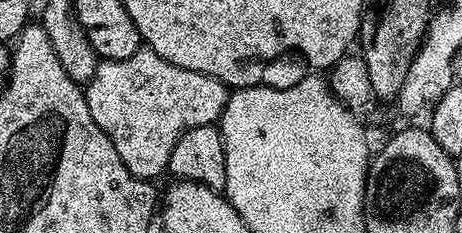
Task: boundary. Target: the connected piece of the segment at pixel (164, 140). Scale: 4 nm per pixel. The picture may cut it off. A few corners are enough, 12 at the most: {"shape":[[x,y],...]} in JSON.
{"shape":[[145,46],[84,91],[120,162],[149,181],[183,132],[221,121],[224,82]]}

